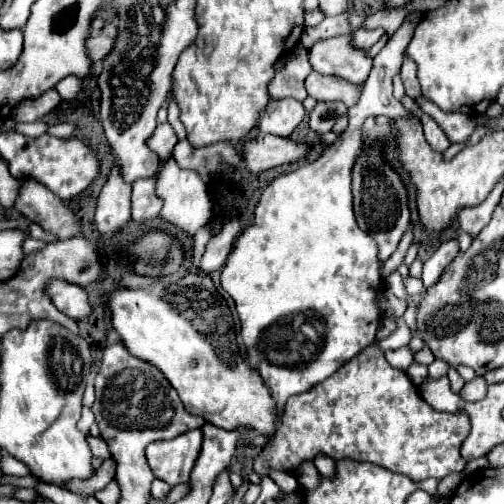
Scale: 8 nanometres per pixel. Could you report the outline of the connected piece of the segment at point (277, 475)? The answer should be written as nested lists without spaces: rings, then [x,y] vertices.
[[[271,470],[269,477],[287,494],[295,492],[300,487],[297,478],[286,472]]]

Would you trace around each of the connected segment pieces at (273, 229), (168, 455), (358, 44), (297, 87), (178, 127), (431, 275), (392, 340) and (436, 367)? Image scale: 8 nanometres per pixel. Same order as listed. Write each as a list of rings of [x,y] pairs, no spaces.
[[[405,21],[393,39],[389,39],[381,53],[373,59],[373,69],[363,85],[361,97],[353,107],[349,107],[351,121],[341,139],[337,139],[335,145],[329,147],[317,161],[305,163],[291,173],[279,175],[263,191],[255,209],[253,225],[249,225],[237,237],[233,251],[229,253],[229,259],[221,271],[221,287],[235,301],[241,319],[241,335],[247,347],[249,365],[261,373],[265,385],[271,389],[279,407],[279,415],[283,415],[285,401],[291,395],[305,393],[323,383],[339,367],[369,347],[369,343],[375,341],[375,333],[381,325],[379,295],[383,291],[383,261],[377,257],[377,243],[365,231],[361,231],[355,221],[351,171],[355,165],[355,153],[359,149],[361,125],[367,117],[411,117],[411,113],[407,113],[405,107],[393,97],[391,85],[391,77],[399,73],[403,51],[407,49],[411,37],[413,25]]]
[[[201,429],[187,431],[171,441],[155,441],[147,447],[147,461],[153,475],[169,485],[187,483],[203,443]]]
[[[359,29],[359,31],[353,31],[349,37],[351,37],[351,45],[353,45],[355,49],[369,49],[369,47],[373,47],[383,35],[385,35],[383,29],[373,29],[373,31],[369,31],[369,29]]]
[[[297,43],[293,47],[291,55],[293,57],[285,63],[283,69],[279,69],[275,73],[275,77],[267,85],[271,101],[279,101],[285,97],[293,97],[293,99],[303,101],[307,97],[303,81],[313,71],[313,67],[309,63],[309,49],[303,43]]]
[[[169,99],[168,101],[168,122],[171,124],[173,129],[175,130],[177,137],[186,138],[185,127],[181,123],[180,117],[180,109],[174,99]]]
[[[449,239],[449,241],[445,241],[445,243],[425,261],[425,265],[423,265],[423,277],[421,277],[425,289],[433,287],[433,285],[441,279],[445,267],[457,257],[457,253],[459,253],[457,239]]]
[[[393,318],[393,320],[397,324],[397,329],[386,339],[378,341],[379,347],[384,351],[408,345],[412,337],[409,327],[402,318]]]
[[[435,359],[435,361],[429,365],[429,377],[431,377],[431,379],[441,379],[441,377],[447,375],[447,371],[449,371],[449,365],[447,365],[445,361],[441,361],[441,359]]]

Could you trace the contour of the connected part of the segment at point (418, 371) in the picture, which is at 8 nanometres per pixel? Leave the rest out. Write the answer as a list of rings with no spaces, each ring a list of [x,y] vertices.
[[[413,362],[407,369],[406,373],[416,386],[420,386],[423,379],[428,376],[428,368],[427,366]]]

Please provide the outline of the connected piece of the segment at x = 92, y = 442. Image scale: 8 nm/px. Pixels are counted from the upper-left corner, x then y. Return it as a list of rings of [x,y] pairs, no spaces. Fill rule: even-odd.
[[[89,437],[89,447],[93,451],[93,457],[101,457],[101,459],[111,457],[109,447],[107,447],[107,443],[101,437]]]

